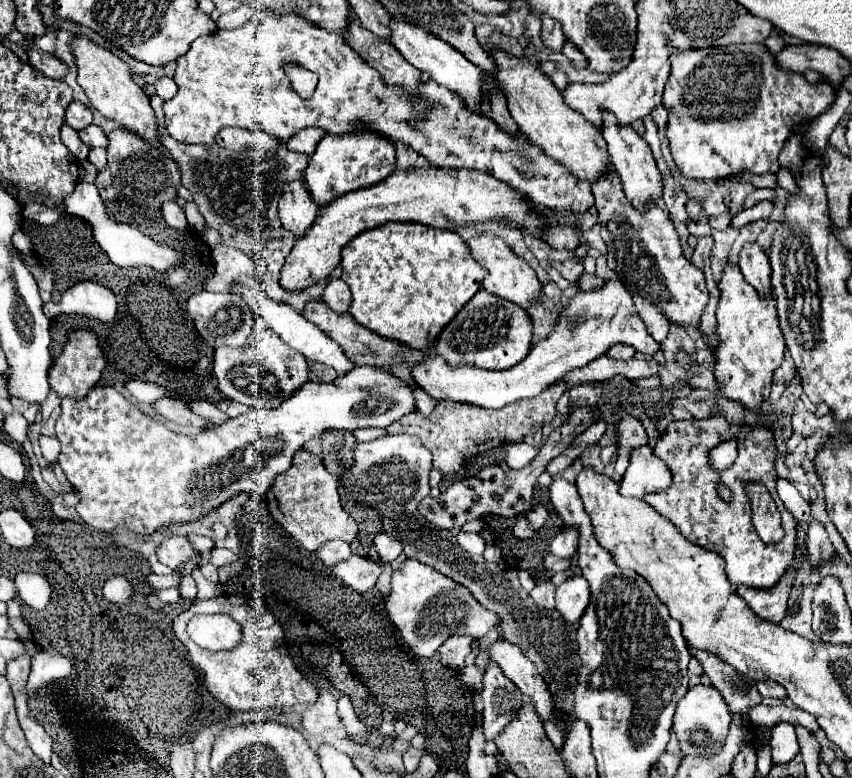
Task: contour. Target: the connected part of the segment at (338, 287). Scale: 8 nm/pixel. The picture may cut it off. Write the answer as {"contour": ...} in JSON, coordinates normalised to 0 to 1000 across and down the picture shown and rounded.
{"contour":[[[388,360],[379,378],[381,391],[393,398],[393,404],[407,404],[407,393],[412,393],[412,375],[403,360]]]}

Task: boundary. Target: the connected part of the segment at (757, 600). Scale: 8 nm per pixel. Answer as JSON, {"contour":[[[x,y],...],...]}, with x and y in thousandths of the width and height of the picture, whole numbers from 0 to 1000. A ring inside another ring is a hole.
{"contour":[[[924,735],[912,753],[905,758],[886,758],[877,753],[867,753],[865,763],[877,774],[877,779],[893,794],[907,802],[914,802],[921,794],[924,781],[924,766],[928,761],[928,746],[931,735]]]}

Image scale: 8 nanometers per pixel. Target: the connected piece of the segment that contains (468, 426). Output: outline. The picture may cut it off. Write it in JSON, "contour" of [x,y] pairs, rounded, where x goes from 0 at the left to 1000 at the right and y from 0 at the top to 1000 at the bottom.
{"contour":[[[661,488],[649,491],[637,501],[637,506],[628,512],[616,512],[609,517],[600,517],[590,522],[588,527],[572,527],[572,524],[560,524],[560,522],[520,522],[522,517],[515,517],[511,527],[504,535],[496,535],[489,524],[482,532],[475,532],[468,542],[461,542],[454,550],[454,558],[466,558],[466,555],[478,555],[499,571],[499,576],[506,578],[508,584],[508,602],[515,604],[520,612],[525,609],[536,609],[543,612],[548,604],[548,594],[553,586],[558,586],[577,567],[580,576],[590,569],[610,569],[616,566],[616,560],[630,548],[647,542],[651,535],[651,519],[658,512],[658,506],[668,499],[668,494]]]}

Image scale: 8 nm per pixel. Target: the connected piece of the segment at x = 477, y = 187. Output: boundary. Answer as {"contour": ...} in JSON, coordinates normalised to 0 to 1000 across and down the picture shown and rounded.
{"contour":[[[548,216],[464,219],[454,231],[433,242],[403,249],[400,254],[374,270],[367,290],[356,306],[349,308],[342,326],[337,329],[337,337],[330,347],[327,368],[337,375],[353,375],[386,357],[388,350],[400,339],[400,321],[407,311],[412,311],[412,306],[457,283],[494,285],[520,296],[534,296],[539,290],[562,285],[597,283],[616,303],[635,306],[640,298],[633,272],[604,242],[595,239],[595,234],[588,234],[572,221]]]}

